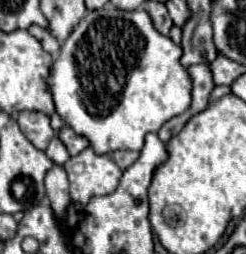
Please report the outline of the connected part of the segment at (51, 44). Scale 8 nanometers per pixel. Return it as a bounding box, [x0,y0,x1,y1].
[29,25,59,53]

